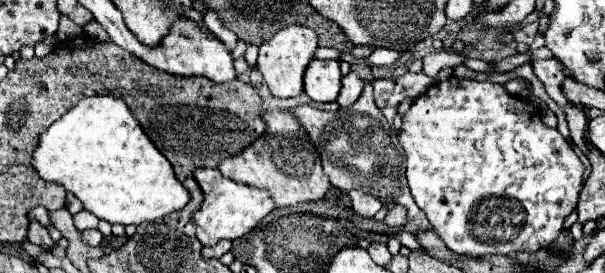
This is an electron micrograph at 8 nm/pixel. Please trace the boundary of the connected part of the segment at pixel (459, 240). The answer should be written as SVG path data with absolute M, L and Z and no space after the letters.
M455 76L433 84L405 112L403 128L399 132L399 138L401 138L401 146L405 150L405 156L407 156L405 176L407 176L411 194L417 202L417 206L425 212L425 216L431 222L437 236L445 242L447 248L451 248L457 254L463 254L463 256L491 256L491 254L509 256L513 252L537 252L539 248L549 246L559 236L565 216L569 216L577 206L577 198L579 198L579 190L581 190L581 176L583 176L583 170L585 170L583 162L571 150L571 146L565 142L561 132L557 128L549 128L541 120L539 108L535 104L531 104L525 98L509 94L503 84L495 84L495 82L489 82L489 80L485 80L485 82L467 80L467 78L459 80Z

